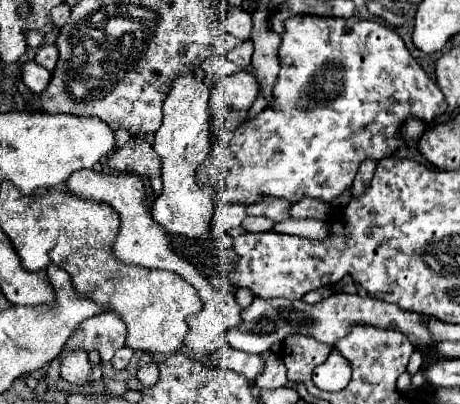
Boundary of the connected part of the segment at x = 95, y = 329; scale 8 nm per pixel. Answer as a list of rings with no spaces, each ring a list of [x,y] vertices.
[[[106,311],[98,317],[90,317],[82,321],[82,325],[72,333],[72,337],[66,341],[62,355],[84,349],[84,351],[100,351],[102,363],[108,363],[116,349],[126,345],[126,325],[118,313]]]

